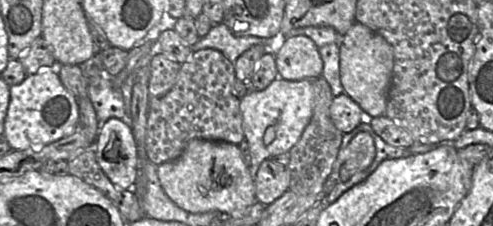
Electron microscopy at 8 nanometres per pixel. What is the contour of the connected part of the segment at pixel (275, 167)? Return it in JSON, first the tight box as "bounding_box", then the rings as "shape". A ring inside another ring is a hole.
{"bounding_box":[253,160,290,206],"shape":[[[264,160],[253,177],[256,200],[267,206],[279,199],[290,187],[287,167]]]}

